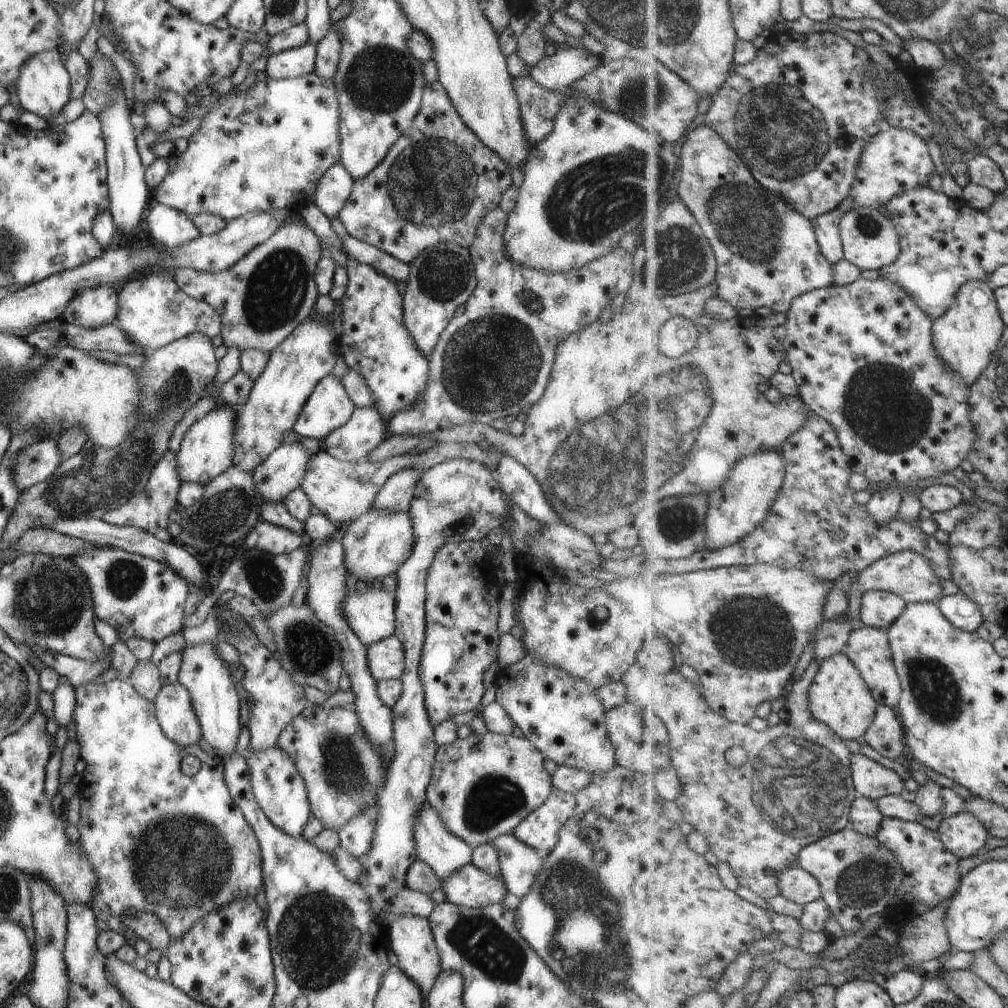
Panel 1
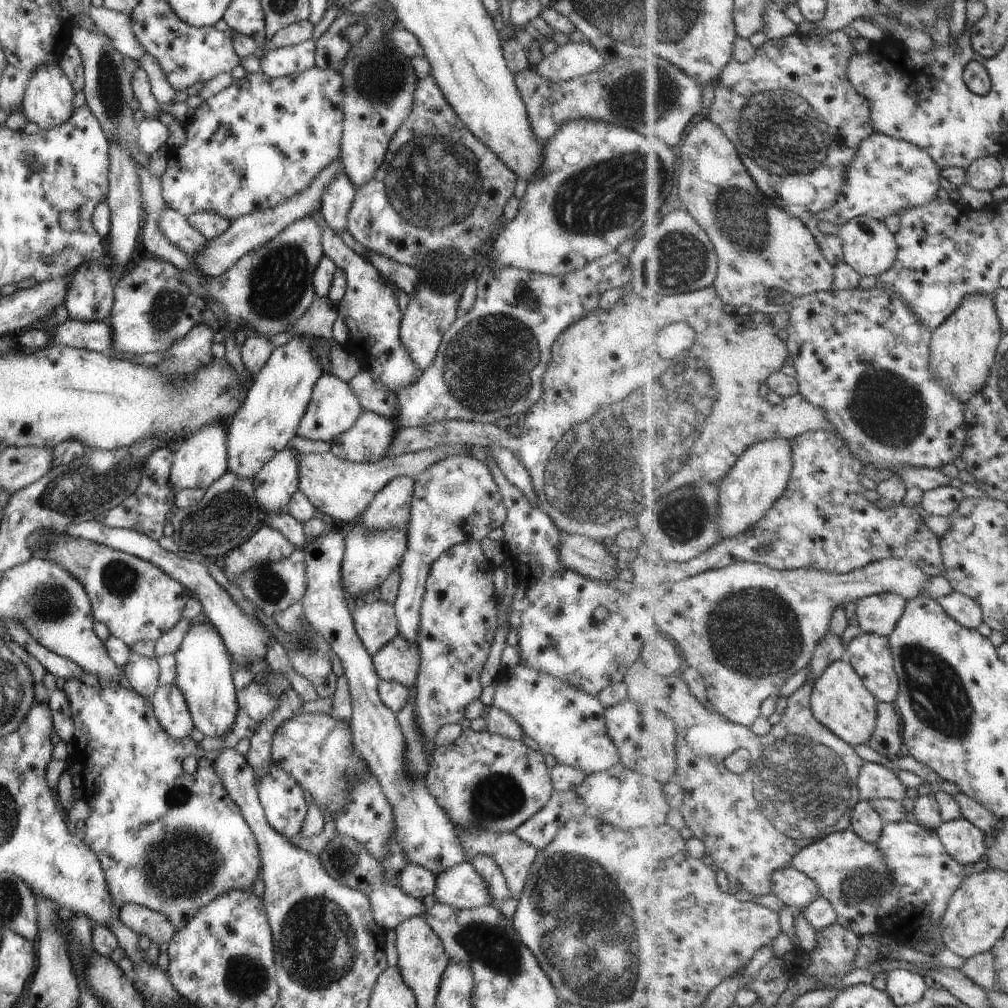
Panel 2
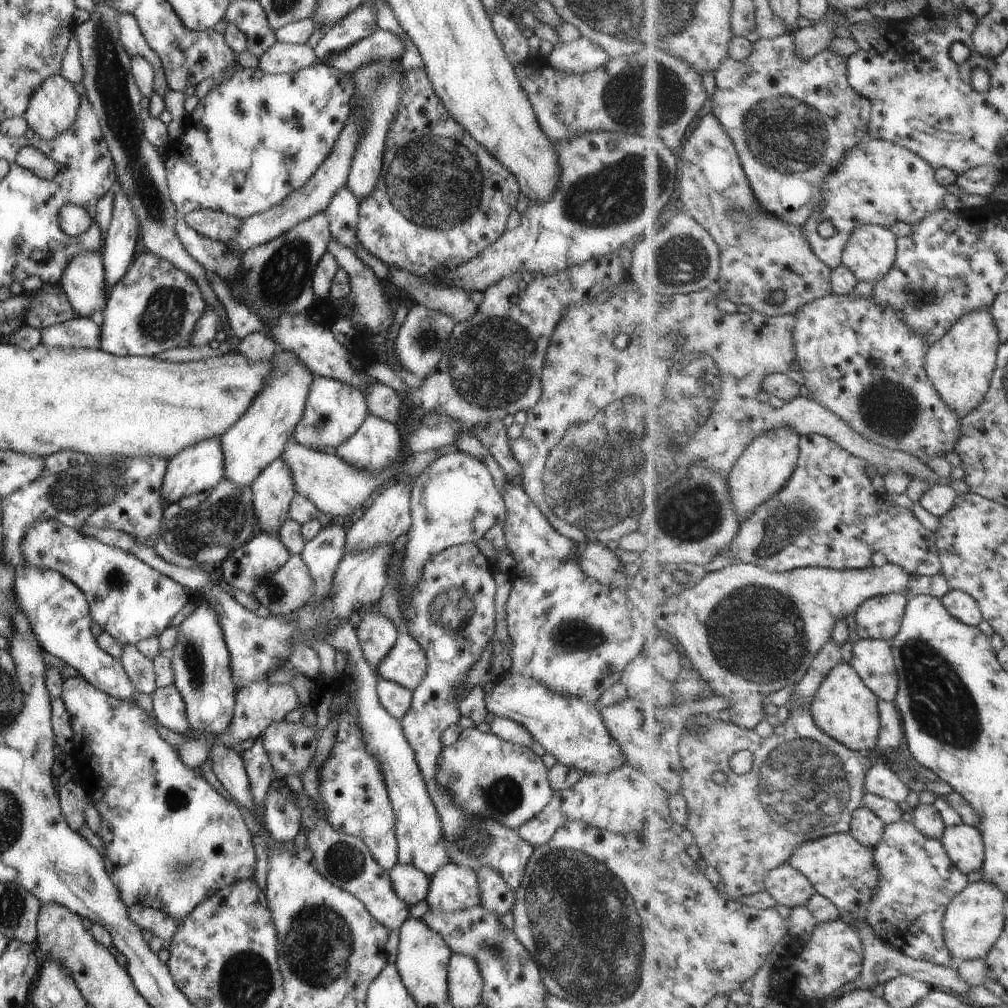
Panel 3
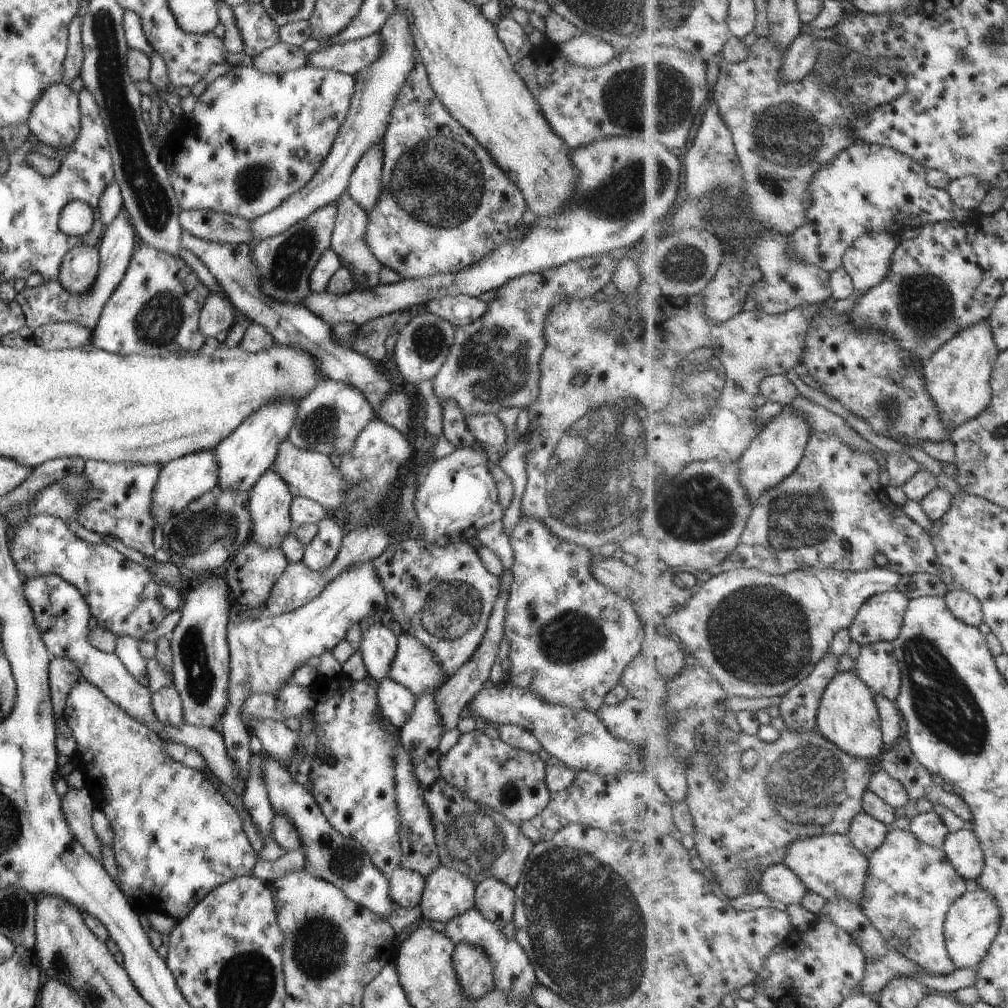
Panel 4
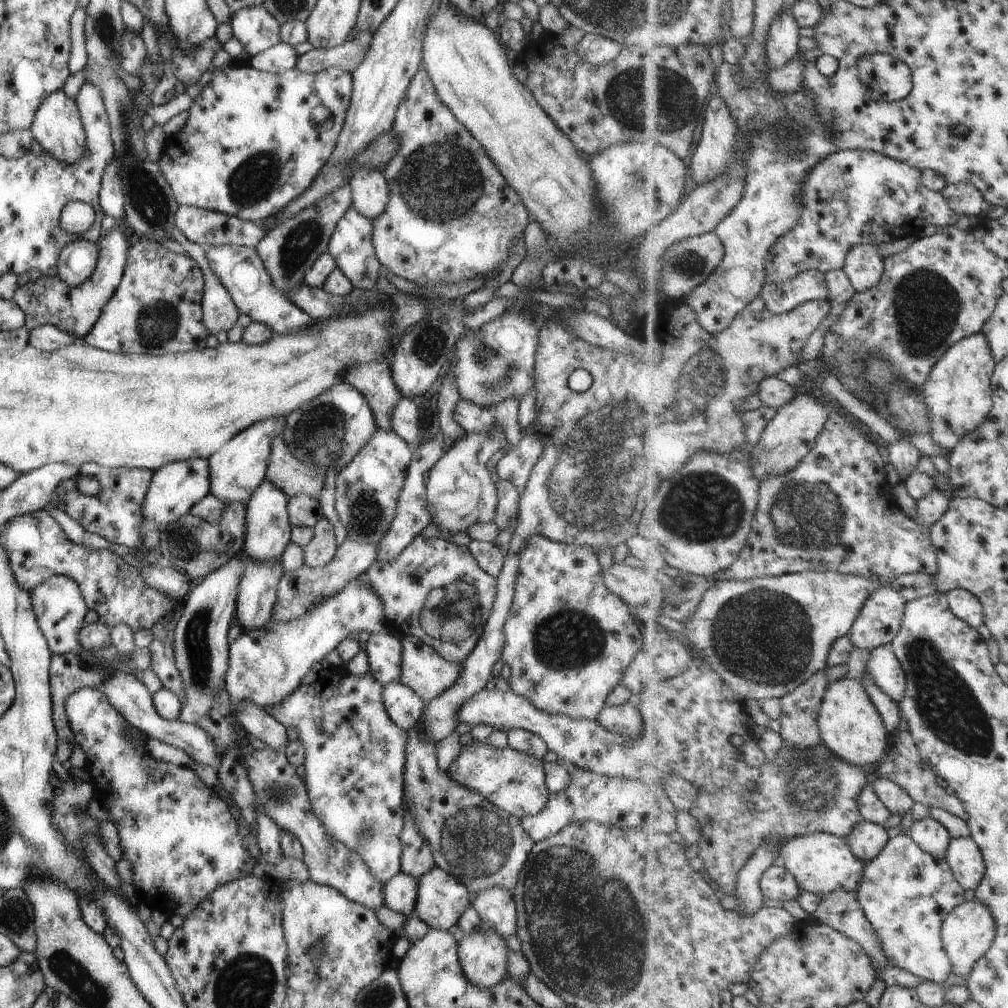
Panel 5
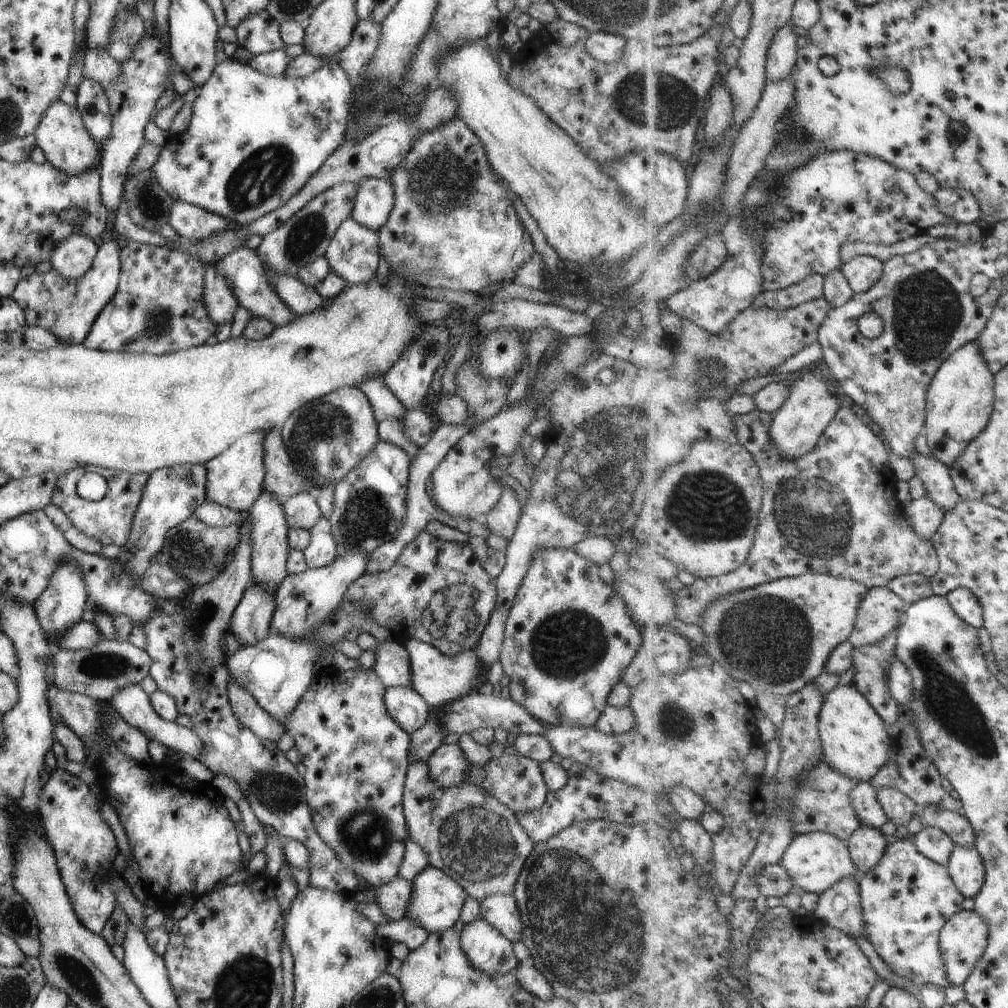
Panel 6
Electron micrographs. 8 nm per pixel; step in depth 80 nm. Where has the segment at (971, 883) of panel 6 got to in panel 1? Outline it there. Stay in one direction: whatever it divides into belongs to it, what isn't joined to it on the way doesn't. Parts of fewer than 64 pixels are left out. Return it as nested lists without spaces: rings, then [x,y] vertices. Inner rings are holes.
[[[967,812],[944,817],[937,828],[947,850],[962,858],[973,858],[986,851],[991,836],[983,822]]]

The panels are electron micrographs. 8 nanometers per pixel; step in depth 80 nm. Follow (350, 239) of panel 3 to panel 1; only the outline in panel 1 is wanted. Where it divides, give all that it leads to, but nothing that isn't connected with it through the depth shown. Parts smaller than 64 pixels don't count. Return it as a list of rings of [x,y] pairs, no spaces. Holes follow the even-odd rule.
[[[340,162],[331,165],[317,179],[311,201],[328,218],[336,218],[345,204],[354,180]]]

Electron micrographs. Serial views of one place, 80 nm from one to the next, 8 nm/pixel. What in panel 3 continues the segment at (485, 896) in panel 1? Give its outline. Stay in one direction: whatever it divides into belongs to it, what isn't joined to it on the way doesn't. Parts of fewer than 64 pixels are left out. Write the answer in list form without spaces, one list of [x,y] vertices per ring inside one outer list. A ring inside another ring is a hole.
[[[453,863],[441,865],[429,876],[424,901],[431,911],[446,913],[471,908],[478,904],[476,874]]]

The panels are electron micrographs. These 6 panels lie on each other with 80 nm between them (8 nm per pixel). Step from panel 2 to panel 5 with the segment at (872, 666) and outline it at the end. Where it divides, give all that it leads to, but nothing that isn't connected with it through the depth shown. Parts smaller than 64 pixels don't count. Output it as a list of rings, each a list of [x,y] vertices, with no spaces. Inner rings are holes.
[[[883,645],[868,652],[866,666],[881,690],[898,703],[904,700],[908,690],[908,674],[890,646]]]

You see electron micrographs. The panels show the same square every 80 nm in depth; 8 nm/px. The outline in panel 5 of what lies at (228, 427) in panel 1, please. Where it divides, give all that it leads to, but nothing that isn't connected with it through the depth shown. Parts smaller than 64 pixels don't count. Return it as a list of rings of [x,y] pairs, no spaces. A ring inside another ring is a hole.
[[[185,459],[160,466],[153,471],[141,505],[140,535],[142,554],[159,544],[160,534],[165,527],[179,517],[189,514],[188,510],[209,492],[209,469],[207,459]]]

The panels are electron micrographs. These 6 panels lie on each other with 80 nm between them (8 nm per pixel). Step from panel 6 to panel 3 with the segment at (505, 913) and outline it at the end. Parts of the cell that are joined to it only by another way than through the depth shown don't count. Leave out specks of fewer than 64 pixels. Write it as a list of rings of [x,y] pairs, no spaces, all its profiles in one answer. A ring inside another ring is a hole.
[[[480,868],[475,874],[479,887],[478,904],[486,911],[495,913],[499,920],[500,916],[512,909],[516,899],[514,890],[492,868]]]

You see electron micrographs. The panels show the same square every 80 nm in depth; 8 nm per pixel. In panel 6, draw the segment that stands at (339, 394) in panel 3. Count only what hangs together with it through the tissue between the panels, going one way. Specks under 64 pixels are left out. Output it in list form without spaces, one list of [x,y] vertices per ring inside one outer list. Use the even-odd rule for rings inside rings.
[[[357,387],[332,390],[317,400],[306,402],[280,426],[282,445],[299,475],[312,483],[317,491],[326,484],[339,482],[376,445],[378,428],[368,398]]]

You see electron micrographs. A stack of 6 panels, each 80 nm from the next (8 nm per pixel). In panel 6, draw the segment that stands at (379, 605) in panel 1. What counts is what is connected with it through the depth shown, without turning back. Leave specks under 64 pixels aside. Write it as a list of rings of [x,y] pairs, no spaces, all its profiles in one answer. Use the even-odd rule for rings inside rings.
[[[386,640],[377,643],[375,650],[374,673],[386,687],[411,687],[410,668],[407,651],[397,640]]]

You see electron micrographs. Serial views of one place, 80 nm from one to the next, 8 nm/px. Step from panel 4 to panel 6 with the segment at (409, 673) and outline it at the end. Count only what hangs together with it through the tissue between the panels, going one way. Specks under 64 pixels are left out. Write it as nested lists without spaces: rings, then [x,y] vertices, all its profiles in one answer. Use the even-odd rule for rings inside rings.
[[[407,639],[402,644],[408,654],[411,688],[420,694],[430,707],[464,697],[477,691],[476,685],[486,682],[489,668],[480,665],[475,649],[465,649],[449,656],[434,646],[417,642],[415,639]]]

